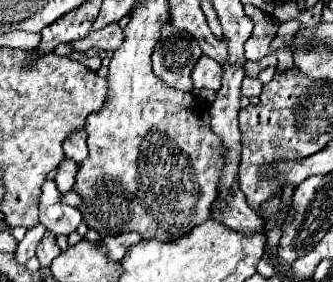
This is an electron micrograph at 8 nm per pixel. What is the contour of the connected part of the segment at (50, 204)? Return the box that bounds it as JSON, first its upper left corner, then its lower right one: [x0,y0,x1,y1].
[39,180,82,236]

